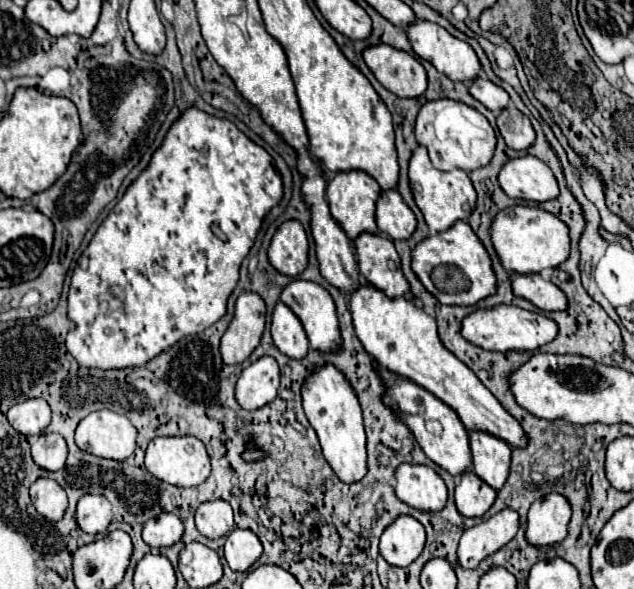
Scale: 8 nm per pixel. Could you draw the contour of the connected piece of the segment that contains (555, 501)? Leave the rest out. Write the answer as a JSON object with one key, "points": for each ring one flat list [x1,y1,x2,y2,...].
{"points":[[547,495,531,505,527,515,525,539,535,547,555,545,565,539,571,507,563,495]]}

